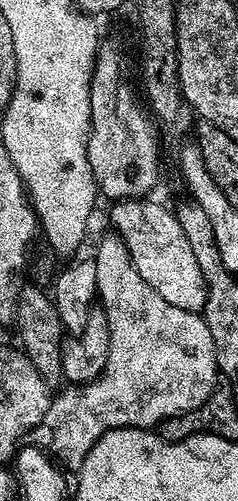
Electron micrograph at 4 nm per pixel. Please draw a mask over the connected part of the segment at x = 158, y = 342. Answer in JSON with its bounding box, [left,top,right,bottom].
[42,235,218,471]

